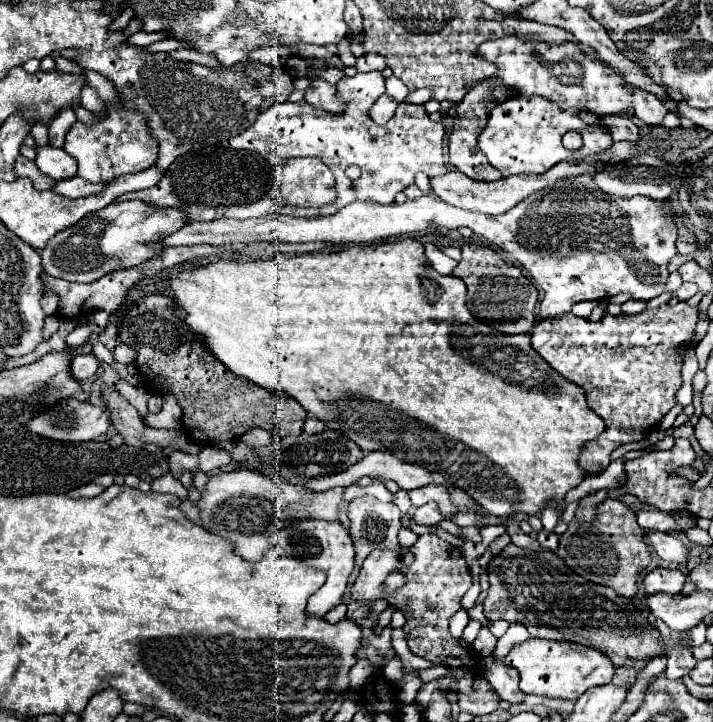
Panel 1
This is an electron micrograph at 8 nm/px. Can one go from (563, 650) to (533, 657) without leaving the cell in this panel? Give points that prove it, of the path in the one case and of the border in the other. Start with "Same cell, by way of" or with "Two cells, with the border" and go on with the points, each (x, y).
Same cell, by way of (550, 658)

